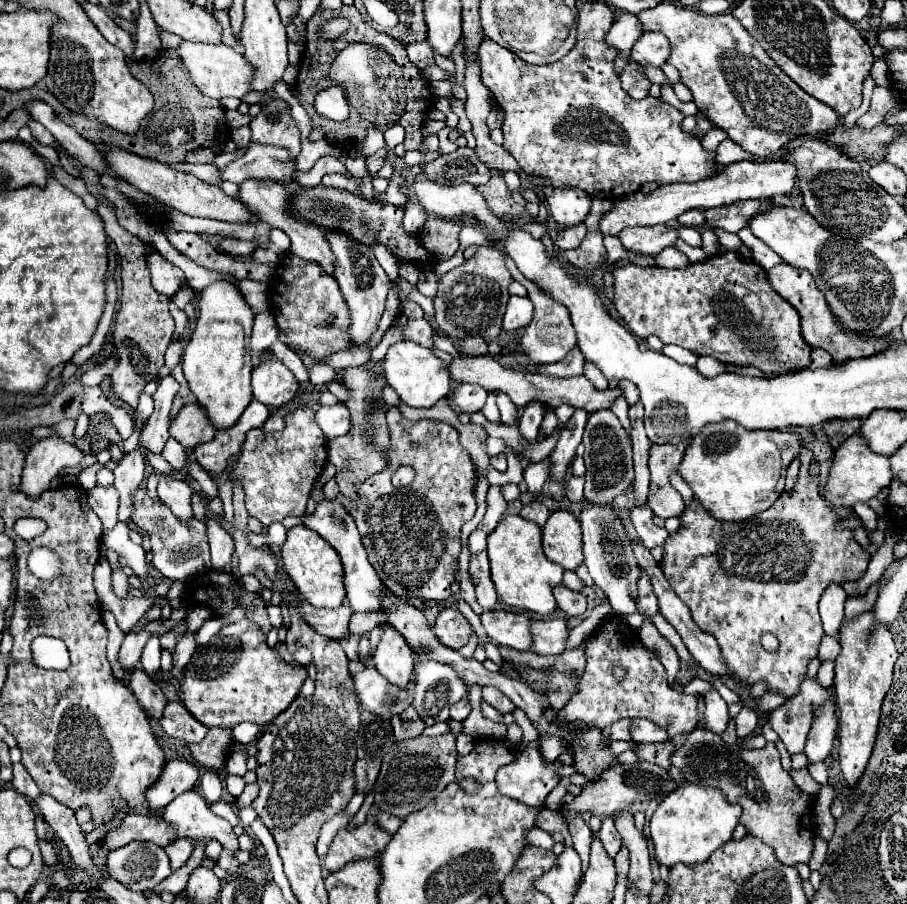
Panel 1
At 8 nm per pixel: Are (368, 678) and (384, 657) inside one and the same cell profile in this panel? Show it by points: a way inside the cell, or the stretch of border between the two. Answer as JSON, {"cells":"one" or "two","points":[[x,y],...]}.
{"cells":"two","points":[[374,666],[389,683],[396,685],[396,688],[408,689],[411,687]]}

